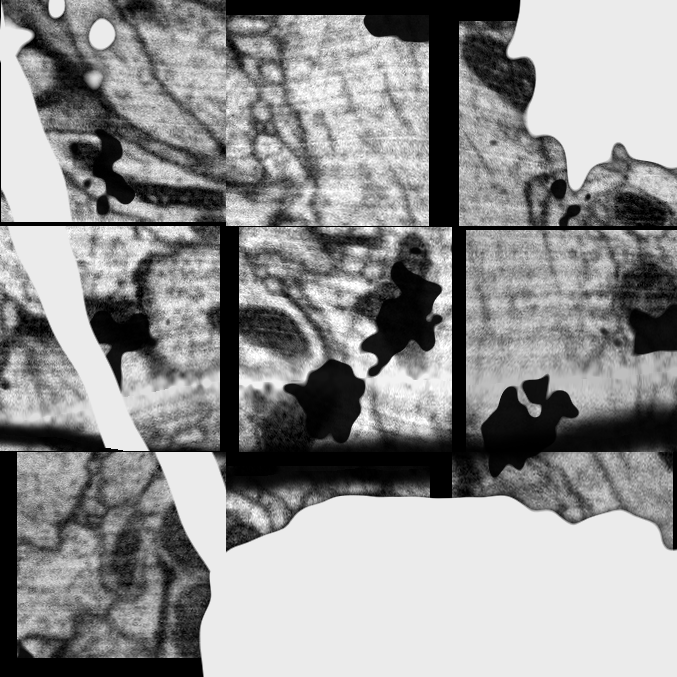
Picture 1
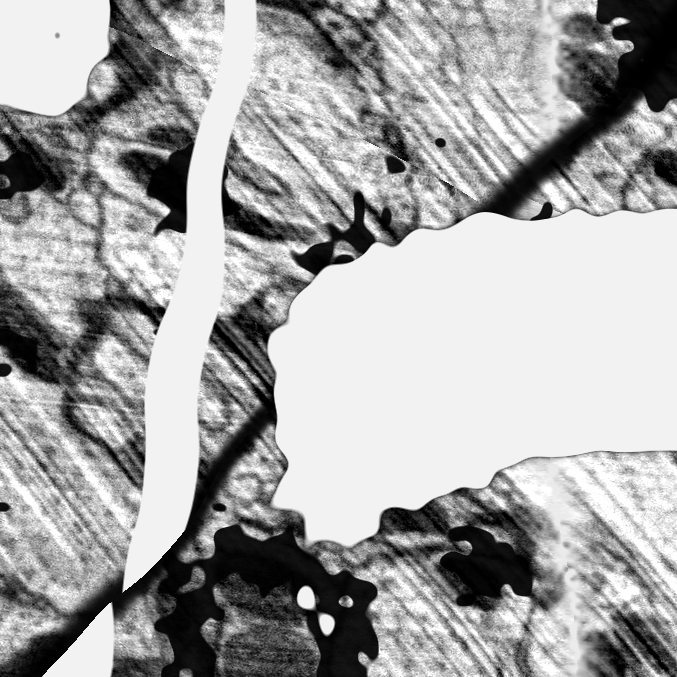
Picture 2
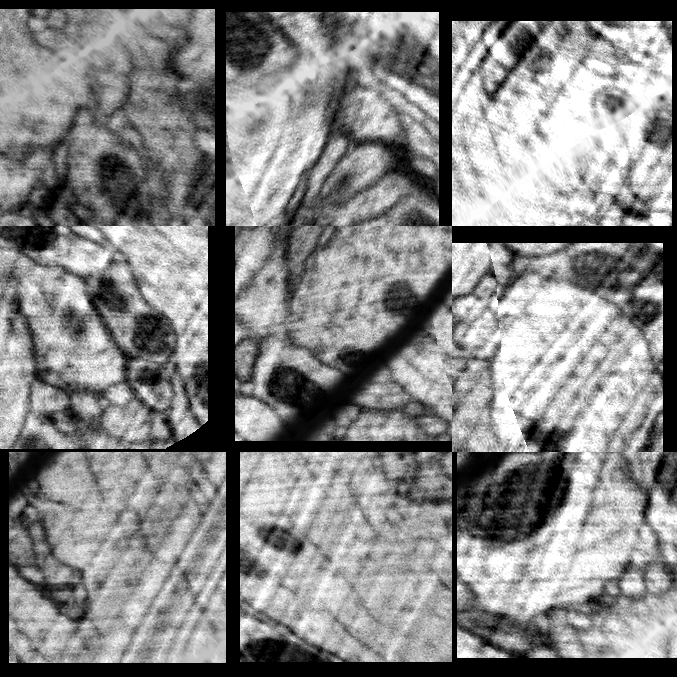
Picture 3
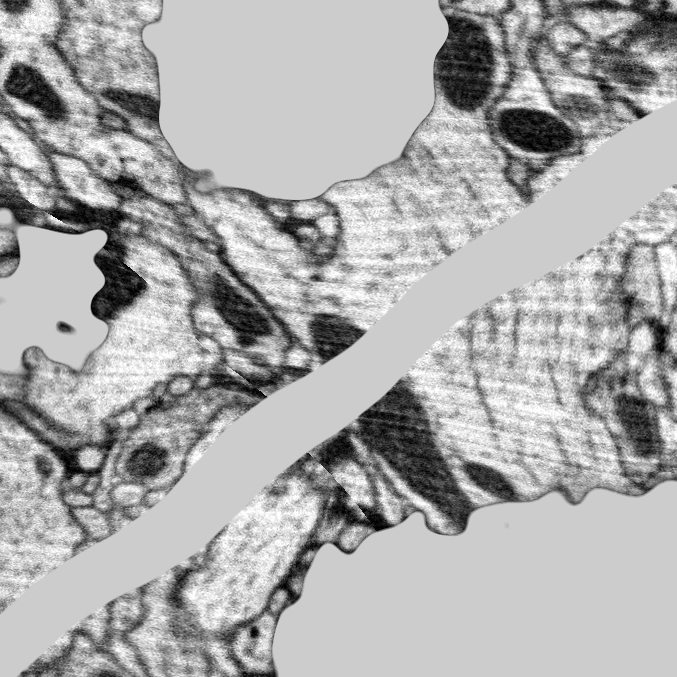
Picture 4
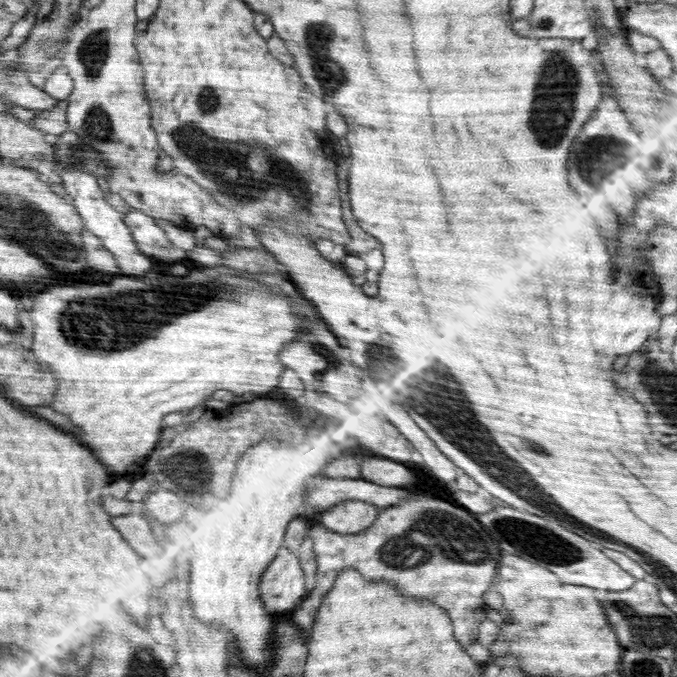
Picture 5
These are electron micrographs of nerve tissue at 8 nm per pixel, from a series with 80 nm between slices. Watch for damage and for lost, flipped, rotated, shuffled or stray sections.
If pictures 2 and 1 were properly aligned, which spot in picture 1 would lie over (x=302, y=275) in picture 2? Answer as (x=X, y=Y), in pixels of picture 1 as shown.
(x=176, y=238)

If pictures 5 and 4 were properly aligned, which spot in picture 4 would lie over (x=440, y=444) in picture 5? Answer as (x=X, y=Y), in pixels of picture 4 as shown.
(x=394, y=481)

